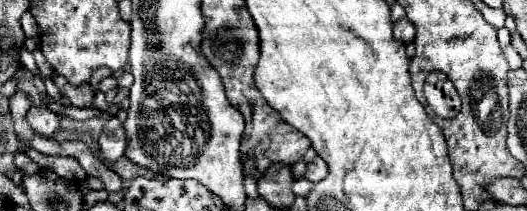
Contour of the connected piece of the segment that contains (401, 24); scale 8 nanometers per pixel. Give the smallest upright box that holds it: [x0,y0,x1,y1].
[394,17,414,45]

